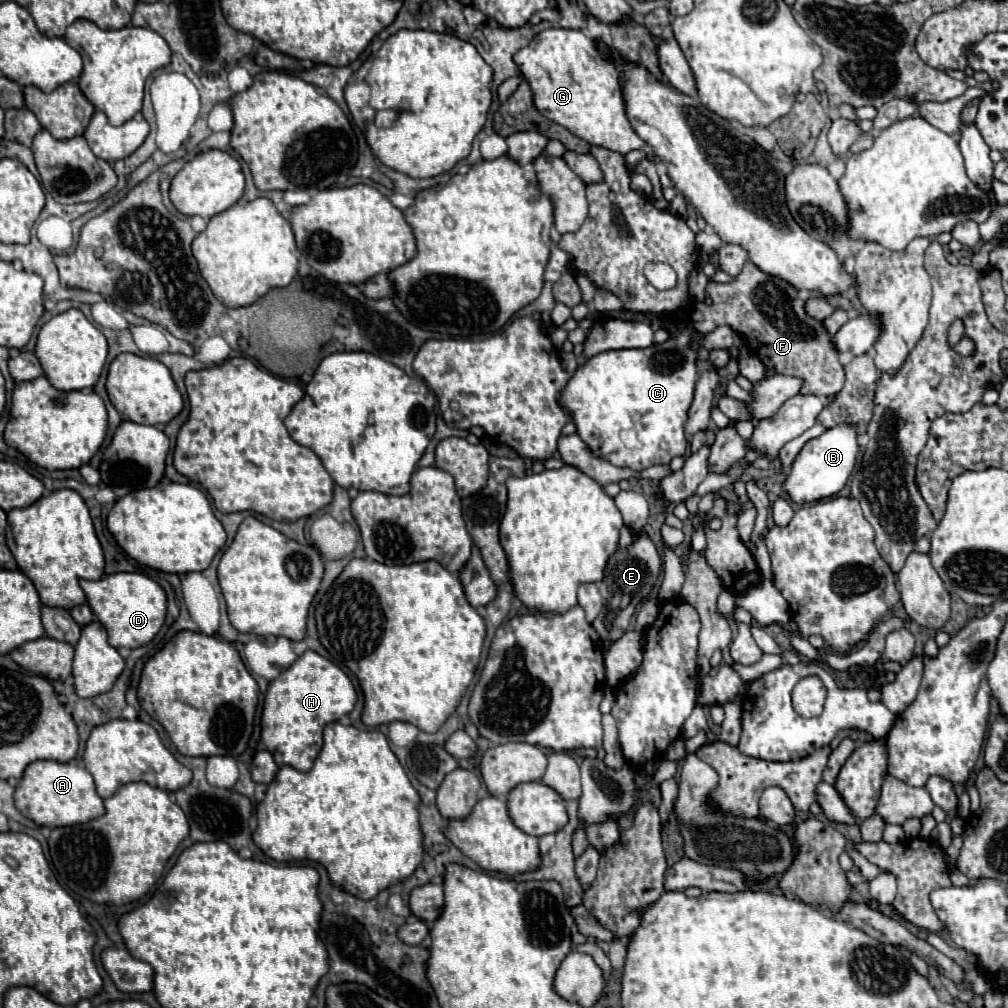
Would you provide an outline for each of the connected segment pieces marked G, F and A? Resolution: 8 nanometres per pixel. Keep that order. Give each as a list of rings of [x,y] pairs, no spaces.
[[[546,29],[514,57],[534,93],[534,107],[550,121],[566,127],[590,145],[600,145],[620,155],[642,149],[644,141],[626,119],[622,85],[616,65],[602,59],[596,43],[576,29]]]
[[[748,261],[732,283],[708,283],[706,293],[712,297],[712,305],[706,307],[704,303],[698,303],[694,315],[696,331],[706,333],[718,325],[728,325],[744,339],[748,351],[764,363],[766,377],[778,373],[798,377],[804,383],[800,389],[802,395],[830,397],[842,389],[844,367],[838,361],[830,335],[820,321],[806,315],[804,299],[798,297],[798,289],[790,283],[762,273]]]
[[[50,759],[34,761],[24,769],[14,791],[14,803],[24,817],[44,827],[68,827],[104,815],[104,801],[96,793],[92,775],[76,763],[58,763]]]

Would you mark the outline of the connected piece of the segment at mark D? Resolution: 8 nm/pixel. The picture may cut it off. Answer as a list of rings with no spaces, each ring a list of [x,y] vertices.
[[[114,573],[104,575],[98,581],[80,579],[80,587],[92,613],[108,631],[108,643],[112,647],[136,649],[136,645],[146,645],[164,625],[166,617],[166,595],[164,589],[142,573]]]

